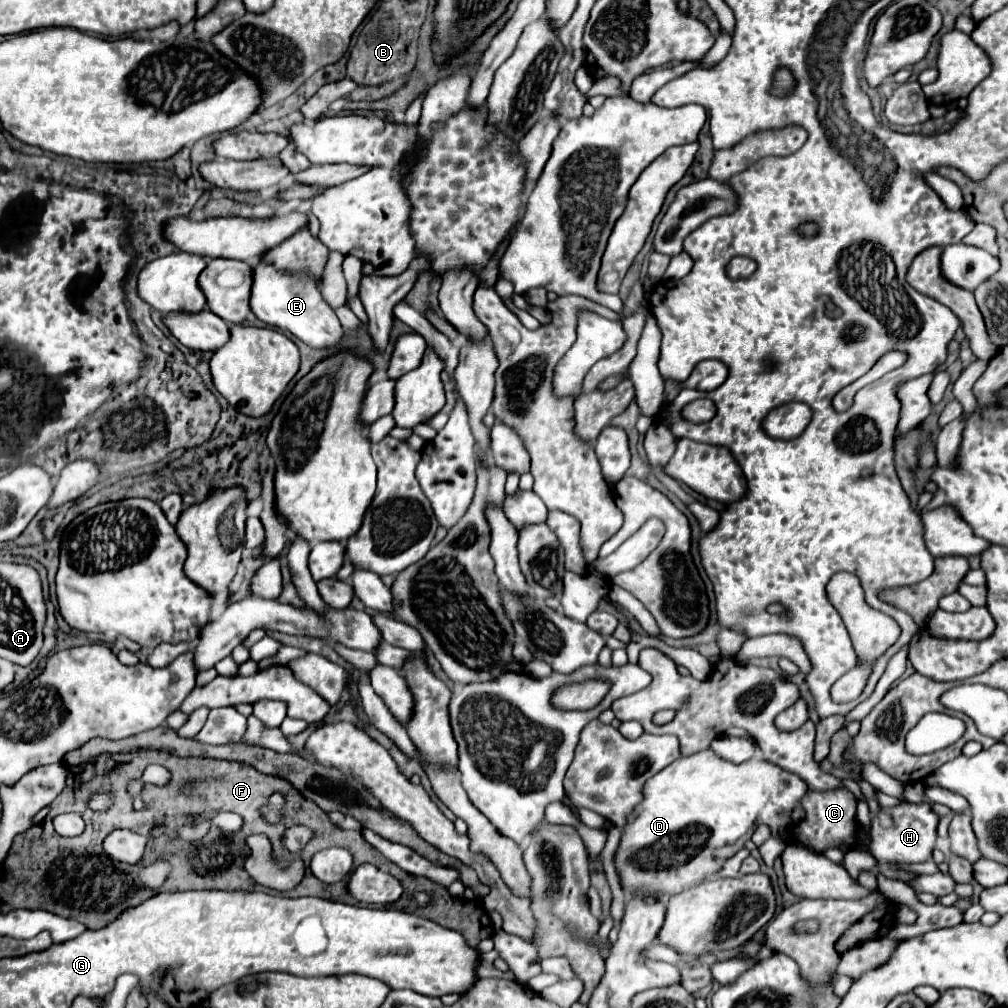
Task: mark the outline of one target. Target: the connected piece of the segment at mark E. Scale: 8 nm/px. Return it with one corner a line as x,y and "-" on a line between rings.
256,264
254,266
254,284
252,284
252,298
250,298
252,312
278,330
286,330
306,342
310,348
324,348
324,350
342,350
344,328
334,314
334,310
324,302
318,286
314,280
302,276
290,276
286,272
278,272
274,266

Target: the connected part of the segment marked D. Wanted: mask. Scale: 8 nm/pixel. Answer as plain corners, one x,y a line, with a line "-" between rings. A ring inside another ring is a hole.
706,750
674,760
644,784
642,802
634,808
626,824
620,828
622,836
618,850
614,854
614,864
624,894
648,902
662,900
666,904
670,896
680,894
682,890
694,884
700,884
712,874
716,876
724,866
724,862
728,860
728,854
734,856
752,836
758,824
768,824
772,836
786,838
792,828
790,814
806,792
808,784
800,776
758,758
750,758
742,764
732,764
716,756
712,750

